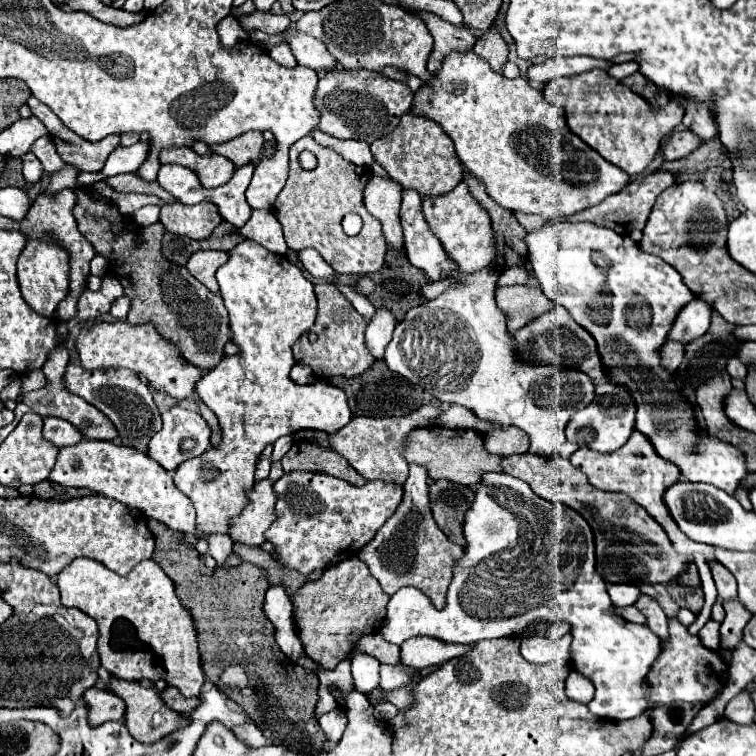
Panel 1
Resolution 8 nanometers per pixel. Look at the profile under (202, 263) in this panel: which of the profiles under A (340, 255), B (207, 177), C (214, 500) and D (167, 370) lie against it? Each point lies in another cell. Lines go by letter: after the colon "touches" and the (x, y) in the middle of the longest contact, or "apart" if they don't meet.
A: apart
B: apart
C: touches (216, 271)
D: apart

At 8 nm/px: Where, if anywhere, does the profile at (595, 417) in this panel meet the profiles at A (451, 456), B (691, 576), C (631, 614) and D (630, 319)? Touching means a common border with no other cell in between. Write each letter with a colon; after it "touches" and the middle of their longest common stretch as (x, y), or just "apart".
A: apart
B: apart
C: apart
D: touches (632, 396)

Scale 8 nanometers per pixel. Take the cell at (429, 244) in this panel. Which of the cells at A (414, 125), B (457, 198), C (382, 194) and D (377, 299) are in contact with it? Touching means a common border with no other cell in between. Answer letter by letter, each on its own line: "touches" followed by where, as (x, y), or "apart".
A: touches (414, 190)
B: touches (436, 237)
C: touches (400, 221)
D: touches (416, 266)

